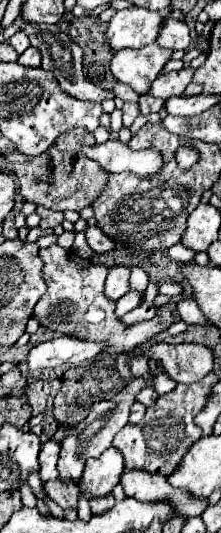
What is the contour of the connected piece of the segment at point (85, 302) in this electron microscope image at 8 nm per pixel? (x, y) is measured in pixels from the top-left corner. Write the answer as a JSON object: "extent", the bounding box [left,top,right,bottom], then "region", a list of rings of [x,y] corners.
{"extent":[35,244,173,354],"region":[[[57,244],[39,250],[39,258],[43,260],[43,278],[47,282],[47,292],[39,298],[35,306],[35,314],[41,322],[51,332],[57,334],[69,334],[81,340],[103,340],[107,342],[107,352],[109,354],[119,354],[121,350],[133,350],[135,346],[147,342],[149,338],[165,332],[173,324],[173,314],[171,310],[167,312],[157,312],[151,320],[139,322],[135,326],[125,326],[119,322],[115,316],[115,302],[105,296],[105,278],[109,268],[93,264],[83,258],[75,258],[71,250],[65,250]]]}

